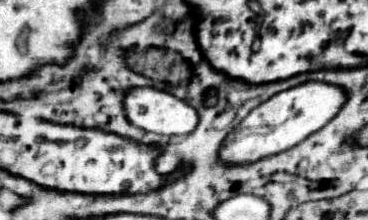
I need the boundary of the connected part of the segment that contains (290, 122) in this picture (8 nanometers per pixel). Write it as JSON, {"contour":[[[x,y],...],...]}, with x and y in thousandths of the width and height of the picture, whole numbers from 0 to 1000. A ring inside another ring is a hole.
{"contour":[[[834,368],[780,414],[764,414],[736,450],[726,450],[720,468],[709,468],[704,486],[693,486],[649,559],[649,577],[617,614],[611,668],[601,668],[595,714],[611,741],[688,741],[709,714],[791,677],[829,623],[889,568],[927,505],[938,459],[943,459],[943,414],[932,395],[872,368]]]}

